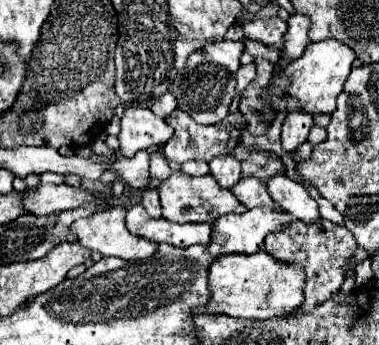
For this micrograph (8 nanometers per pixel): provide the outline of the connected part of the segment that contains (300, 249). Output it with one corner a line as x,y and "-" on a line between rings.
327,219
321,221
321,225
301,225
301,221
287,223
283,229
273,231
265,237
265,249
267,253
273,253
273,257
289,261
289,263
299,263
305,267
305,301
303,301
303,311
313,309
313,305
325,301
331,293
341,289
345,275
341,271
343,263
353,255
357,247
357,241
353,233
343,225
335,225

